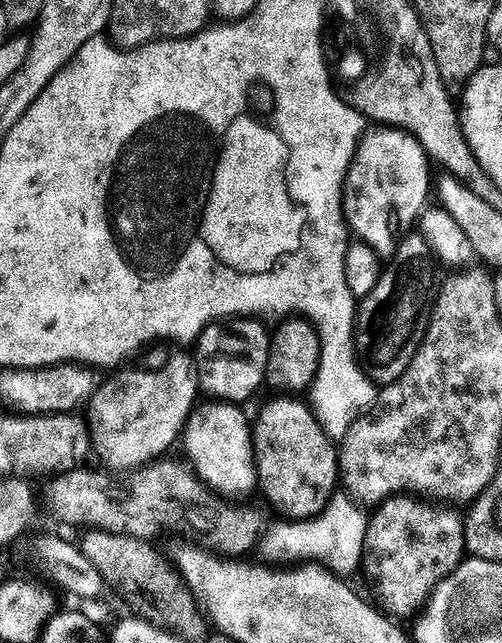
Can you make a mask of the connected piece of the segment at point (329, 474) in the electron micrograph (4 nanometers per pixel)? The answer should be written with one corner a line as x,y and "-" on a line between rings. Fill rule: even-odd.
272,398
254,420
252,428
252,446
256,449
256,474
258,488
268,499
268,504
276,512
281,512
288,522
303,522
320,516
333,503
332,496
338,492
340,484
340,457
334,441
324,432
316,421
313,410
300,398

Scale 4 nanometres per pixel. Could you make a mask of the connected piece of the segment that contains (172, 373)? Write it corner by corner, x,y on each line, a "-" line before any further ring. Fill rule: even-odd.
184,356
174,357
157,372
124,371
109,375
112,377
97,387
86,405
86,423
95,455
97,452
106,467
121,474
171,453
168,451
179,436
181,439
198,397
197,377
192,374
191,362

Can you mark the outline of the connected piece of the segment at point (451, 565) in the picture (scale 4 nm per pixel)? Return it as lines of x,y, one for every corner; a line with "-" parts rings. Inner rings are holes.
406,494
384,501
373,512
376,513
371,513
364,539
366,555
362,564
372,579
375,603
389,617
404,622
407,616
423,612
436,587
464,563
465,521
450,513
453,511
429,506

